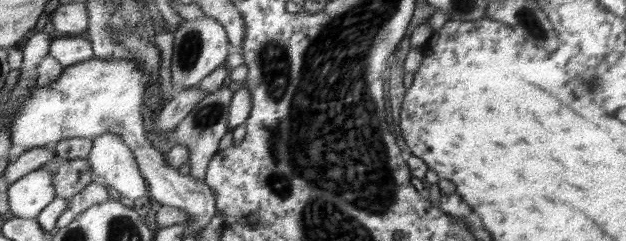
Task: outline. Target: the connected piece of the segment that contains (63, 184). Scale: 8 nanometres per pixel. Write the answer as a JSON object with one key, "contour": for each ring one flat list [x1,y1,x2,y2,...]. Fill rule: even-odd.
{"contour":[[81,158,64,163,57,169,54,178,56,200,57,198,71,198,96,179,88,160,81,160]]}

